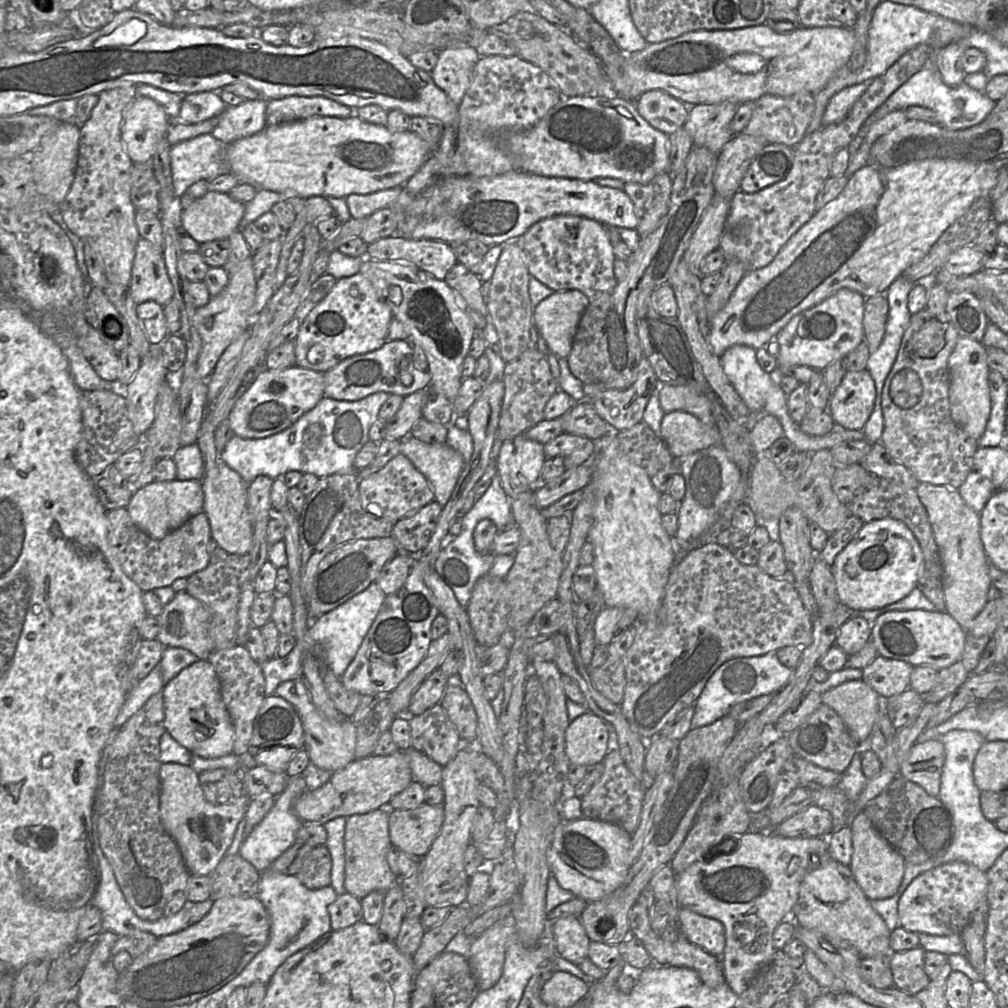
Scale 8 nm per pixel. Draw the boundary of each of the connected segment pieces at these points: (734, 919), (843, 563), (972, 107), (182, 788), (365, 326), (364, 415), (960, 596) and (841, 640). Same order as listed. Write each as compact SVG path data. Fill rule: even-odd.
M750 832L727 838L736 841L736 849L730 854L697 861L676 875L677 898L680 907L720 921L725 928L726 945L721 963L726 983L739 997L752 979L765 966L773 963L776 949L773 934L777 926L789 919L798 901L801 883L809 870L811 856L828 853L828 841L823 837L785 838L772 832Z
M891 518L864 523L832 565L839 600L853 611L875 610L896 603L917 587L922 564L920 545L905 523Z
M927 66L902 84L866 120L857 136L848 146L850 156L855 155L860 148L871 124L881 120L891 112L905 110L911 106L922 106L931 109L935 112L938 125L941 125L948 130L964 130L983 122L996 106L996 102L990 99L985 92L981 93L964 83L957 87L947 86L935 69L932 66ZM957 103L959 103L959 107L957 106Z
M170 762L162 763L160 768L160 821L167 833L177 843L187 869L191 875L210 876L230 847L239 822L245 817L248 804L231 800L226 804L212 804L205 799L199 774L191 765Z
M360 272L340 278L328 295L308 312L295 339L295 366L326 373L342 361L380 349L394 318L389 305Z
M378 392L358 401L338 401L323 397L310 411L287 429L264 438L242 438L233 435L220 453L220 459L239 473L249 484L259 475L272 479L288 471L310 473L324 478L334 474L357 474L354 459L369 441L369 430L378 419L382 405L391 395Z
M921 482L917 494L925 507L942 563L946 611L965 630L971 628L992 597L1000 591L992 587L990 561L980 538L980 516L962 499L958 490Z
M861 617L850 618L840 628L835 646L844 650L848 656L858 653L871 640L873 624Z

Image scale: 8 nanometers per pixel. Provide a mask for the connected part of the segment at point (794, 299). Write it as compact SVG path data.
M931 158L907 163L894 168L885 168L878 165L867 164L848 178L847 185L837 198L827 203L786 242L776 257L767 266L751 272L746 272L730 296L726 305L710 318L710 344L714 353L721 357L723 353L734 345L745 345L754 349L765 347L772 343L776 335L797 314L802 313L823 302L842 288L847 288L869 298L878 294L885 294L891 283L896 280L911 265L919 262L930 251L934 243L943 232L963 215L975 200L988 196L990 190L997 184L999 170L991 163L961 159Z

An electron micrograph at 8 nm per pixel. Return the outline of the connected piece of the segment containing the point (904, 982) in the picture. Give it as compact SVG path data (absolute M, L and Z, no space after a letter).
M917 948L891 954L890 967L894 986L910 995L925 989L930 979L924 970L925 949Z

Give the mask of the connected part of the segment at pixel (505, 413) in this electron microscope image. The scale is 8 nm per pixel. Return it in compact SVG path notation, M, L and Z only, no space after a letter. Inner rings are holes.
M530 347L513 361L506 363L504 376L504 396L498 425L498 437L501 442L524 434L544 420L544 409L548 400L559 389L558 381L553 377L547 357Z

